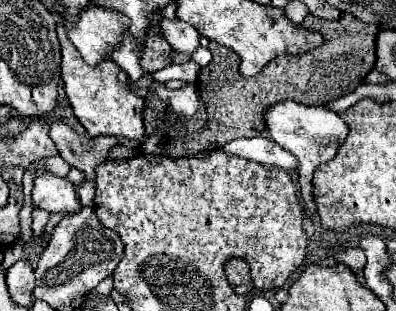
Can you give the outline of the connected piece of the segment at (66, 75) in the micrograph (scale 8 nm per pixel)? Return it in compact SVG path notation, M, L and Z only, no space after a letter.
M59 20L57 24L57 34L61 42L61 52L63 52L61 78L65 82L65 92L73 106L73 112L83 124L83 128L91 130L93 134L129 134L129 140L139 140L145 132L145 126L143 126L145 98L127 88L129 76L113 60L105 60L97 68L87 66L79 50L67 38L63 20Z

